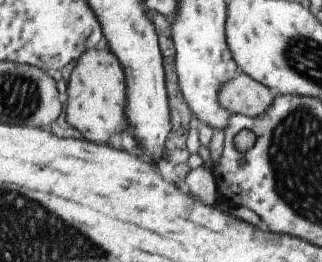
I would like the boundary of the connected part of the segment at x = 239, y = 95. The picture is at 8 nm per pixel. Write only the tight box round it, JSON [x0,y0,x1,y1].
[217,72,275,118]

